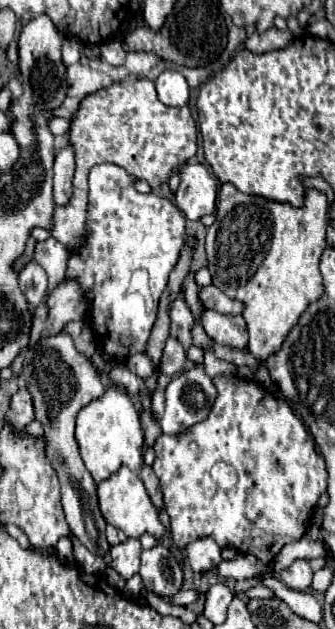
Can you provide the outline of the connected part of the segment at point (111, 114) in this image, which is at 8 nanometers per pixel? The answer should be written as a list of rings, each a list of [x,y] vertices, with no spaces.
[[[137,78],[137,80],[125,80],[125,82],[115,82],[109,88],[103,88],[95,94],[85,96],[85,100],[79,106],[79,112],[71,120],[71,138],[69,142],[75,148],[75,178],[73,178],[73,196],[67,206],[55,208],[53,212],[53,228],[51,236],[63,242],[69,250],[75,250],[81,246],[85,238],[85,222],[87,222],[87,174],[95,164],[111,162],[117,166],[123,166],[129,174],[133,174],[139,180],[149,182],[151,188],[161,186],[163,182],[169,180],[173,168],[183,166],[191,156],[197,152],[197,124],[193,120],[193,114],[189,106],[165,106],[157,100],[155,84],[147,78]]]

